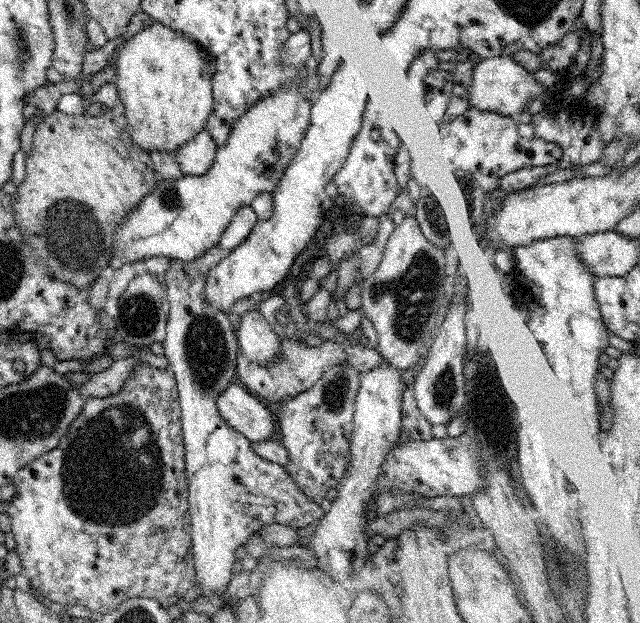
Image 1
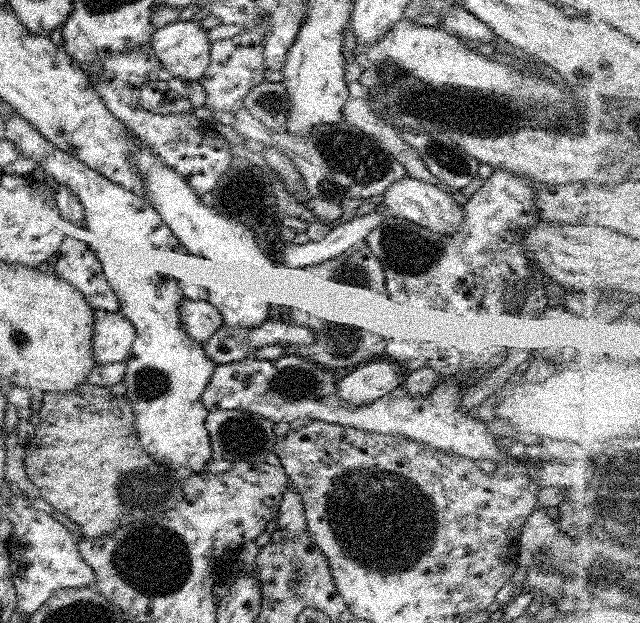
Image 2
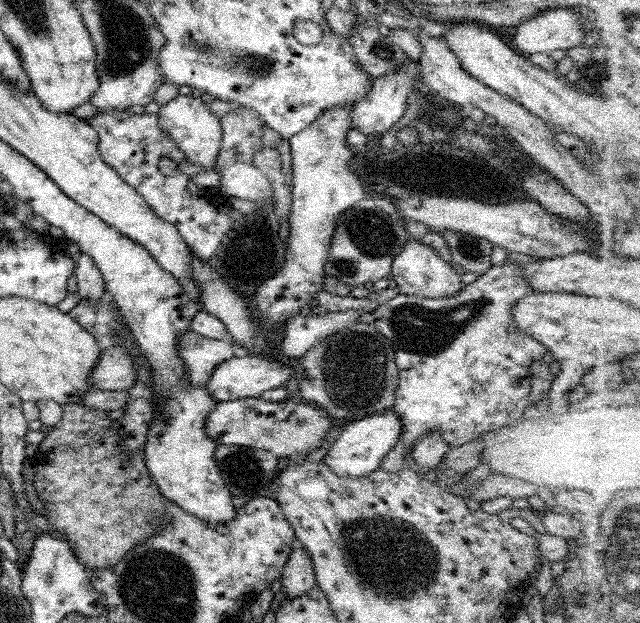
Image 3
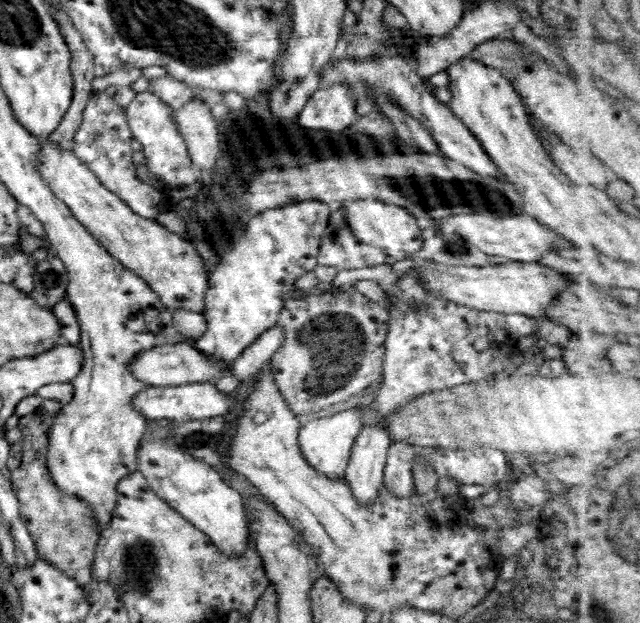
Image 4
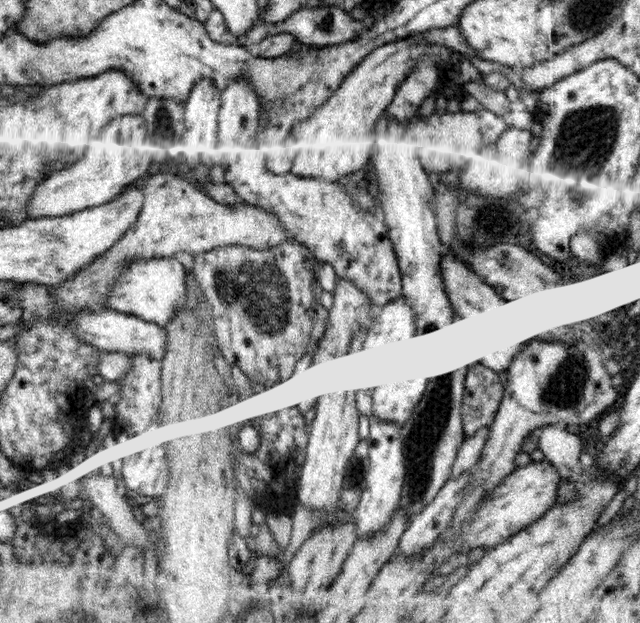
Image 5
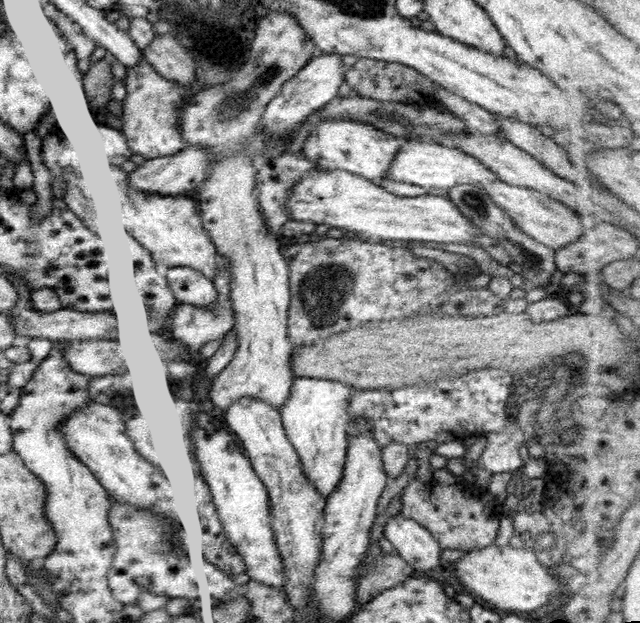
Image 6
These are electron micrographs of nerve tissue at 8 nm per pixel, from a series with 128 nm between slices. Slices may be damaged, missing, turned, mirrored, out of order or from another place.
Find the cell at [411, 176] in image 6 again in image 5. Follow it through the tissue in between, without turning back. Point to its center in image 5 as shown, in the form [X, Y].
[379, 502]

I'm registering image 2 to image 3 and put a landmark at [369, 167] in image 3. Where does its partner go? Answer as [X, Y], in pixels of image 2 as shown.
[354, 97]

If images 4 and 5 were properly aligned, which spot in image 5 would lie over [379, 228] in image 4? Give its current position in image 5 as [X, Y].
[389, 393]

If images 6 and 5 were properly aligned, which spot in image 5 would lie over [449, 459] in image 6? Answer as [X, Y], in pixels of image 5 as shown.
[86, 416]

